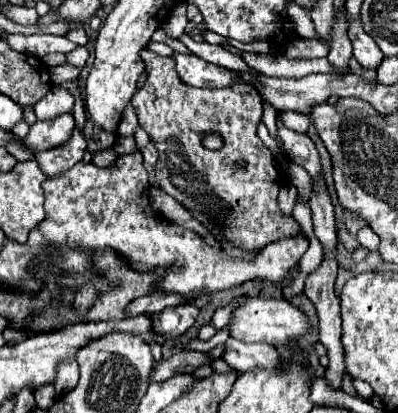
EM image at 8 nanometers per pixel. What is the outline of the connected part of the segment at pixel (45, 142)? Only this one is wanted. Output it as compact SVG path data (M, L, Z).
M64 114L58 116L58 120L38 120L34 126L30 126L28 136L22 140L22 144L28 150L50 150L58 144L66 142L70 138L70 132L74 130L74 116Z

